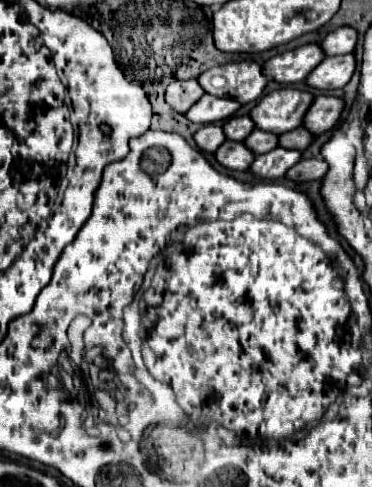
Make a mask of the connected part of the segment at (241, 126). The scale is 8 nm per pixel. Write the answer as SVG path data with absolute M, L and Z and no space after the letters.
M233 116L225 126L225 136L229 140L245 140L253 130L255 130L255 122L251 120L251 116Z

